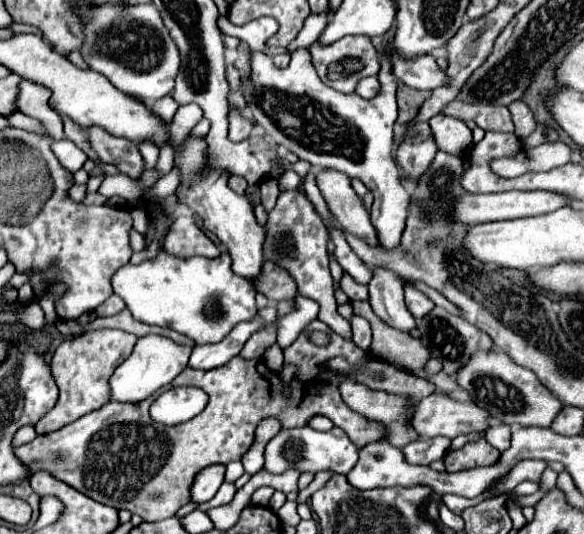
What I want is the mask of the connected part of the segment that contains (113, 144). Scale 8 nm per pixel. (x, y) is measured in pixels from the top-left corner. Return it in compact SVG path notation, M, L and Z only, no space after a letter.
M90 130L88 134L90 144L102 162L114 164L122 174L130 178L138 178L142 174L142 158L136 144L124 138L112 138L110 134L104 134L104 130Z

